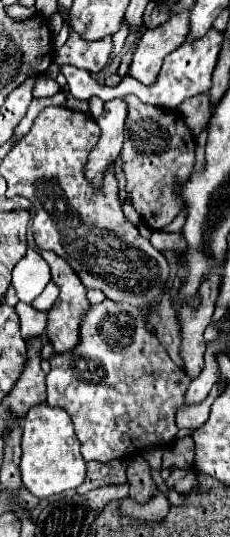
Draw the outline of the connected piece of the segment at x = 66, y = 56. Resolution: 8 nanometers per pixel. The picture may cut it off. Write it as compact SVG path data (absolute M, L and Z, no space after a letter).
M68 16L67 22L69 39L59 51L55 51L55 63L59 63L59 65L69 63L73 67L79 67L79 69L85 69L91 73L99 73L107 65L111 49L113 49L111 35L103 37L101 41L85 41L73 31Z

